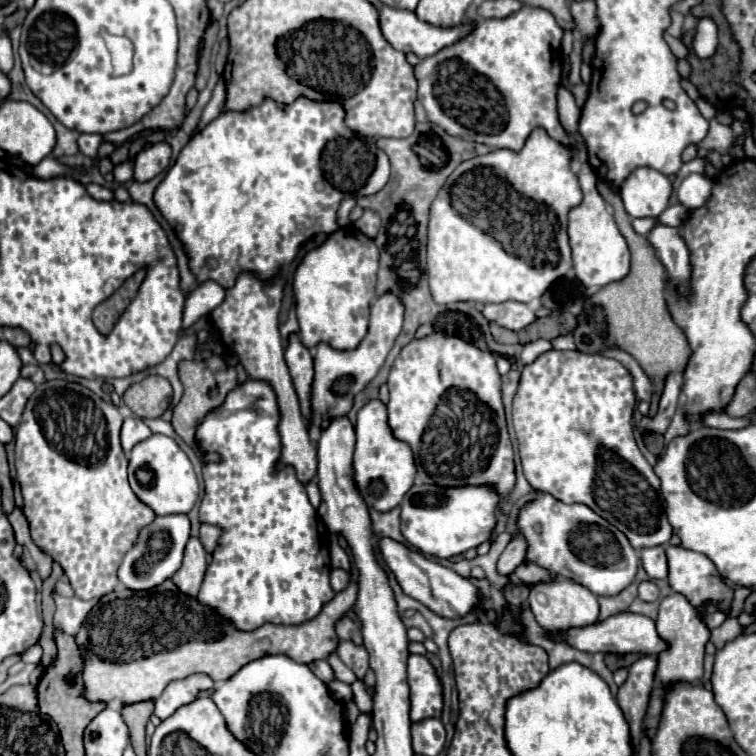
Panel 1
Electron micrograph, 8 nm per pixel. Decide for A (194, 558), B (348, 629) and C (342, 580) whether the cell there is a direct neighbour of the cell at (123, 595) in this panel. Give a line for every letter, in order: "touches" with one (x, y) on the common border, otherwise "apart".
A: touches (182, 592)
B: touches (335, 626)
C: touches (344, 588)

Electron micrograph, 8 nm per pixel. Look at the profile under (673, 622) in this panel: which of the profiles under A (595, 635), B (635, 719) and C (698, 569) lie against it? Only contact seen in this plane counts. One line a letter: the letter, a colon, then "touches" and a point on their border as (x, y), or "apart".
A: touches (661, 638)
B: touches (652, 693)
C: touches (689, 600)

